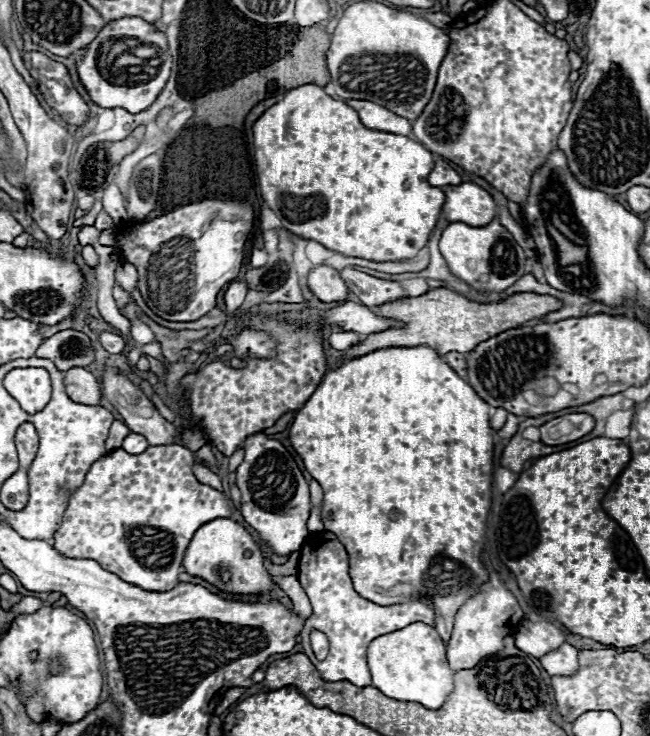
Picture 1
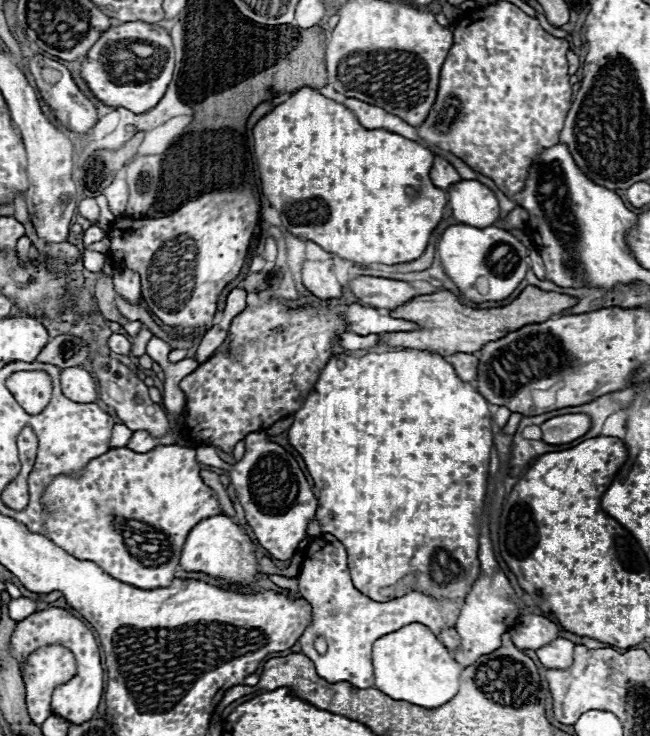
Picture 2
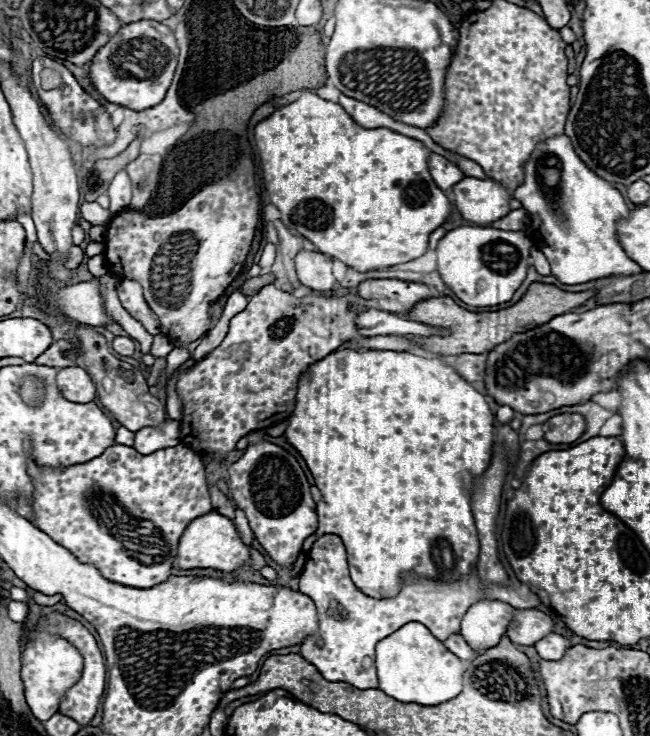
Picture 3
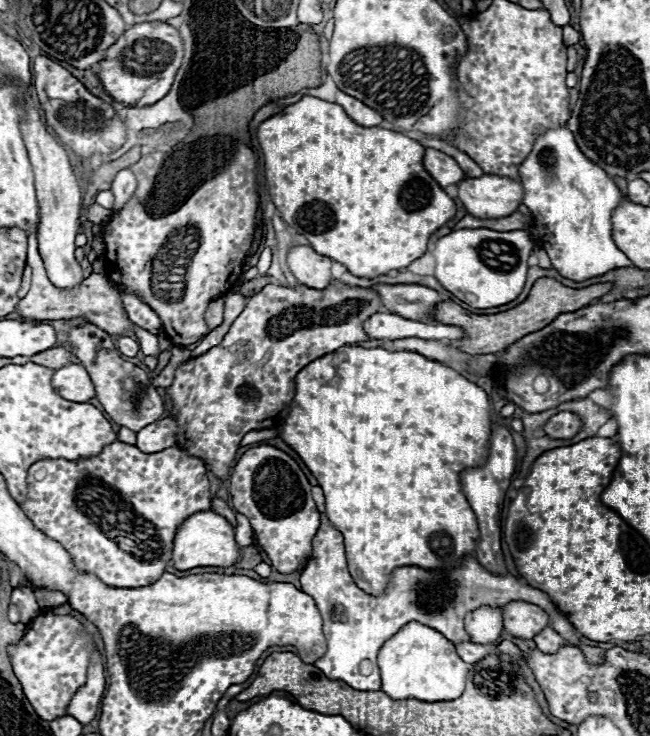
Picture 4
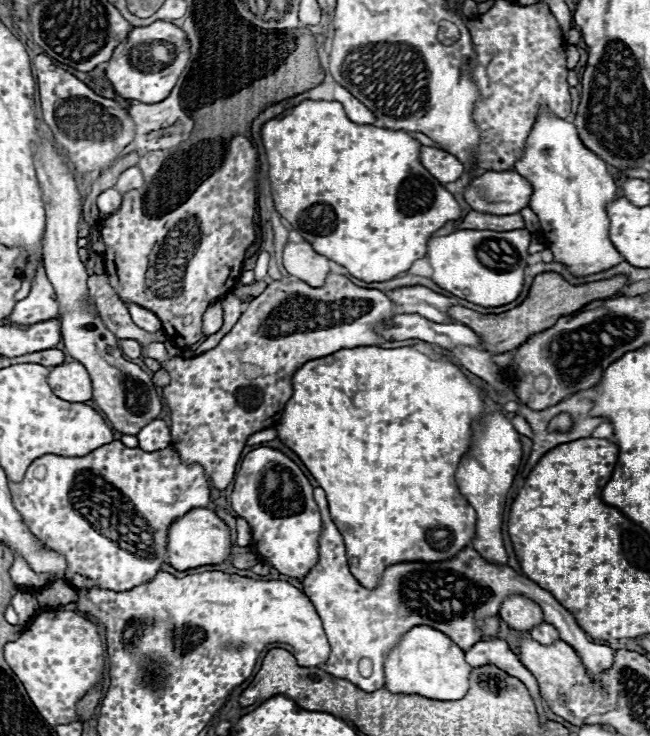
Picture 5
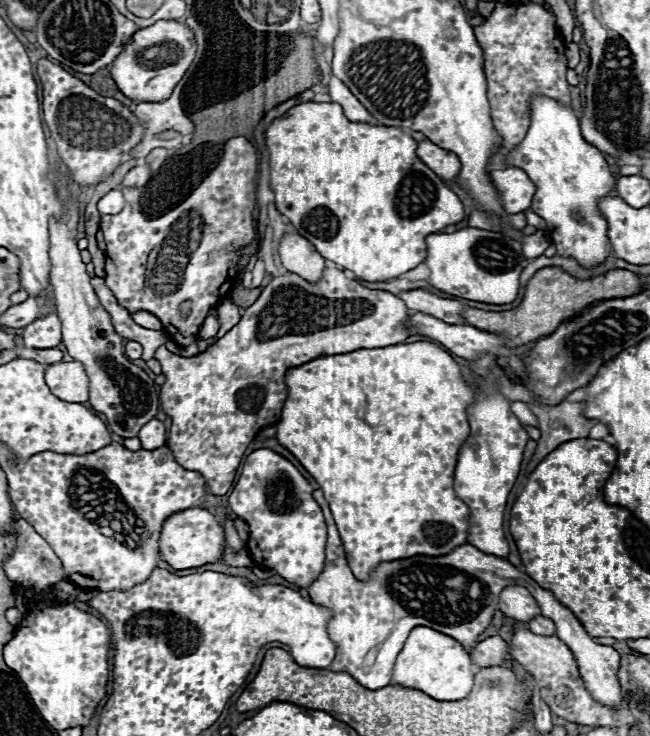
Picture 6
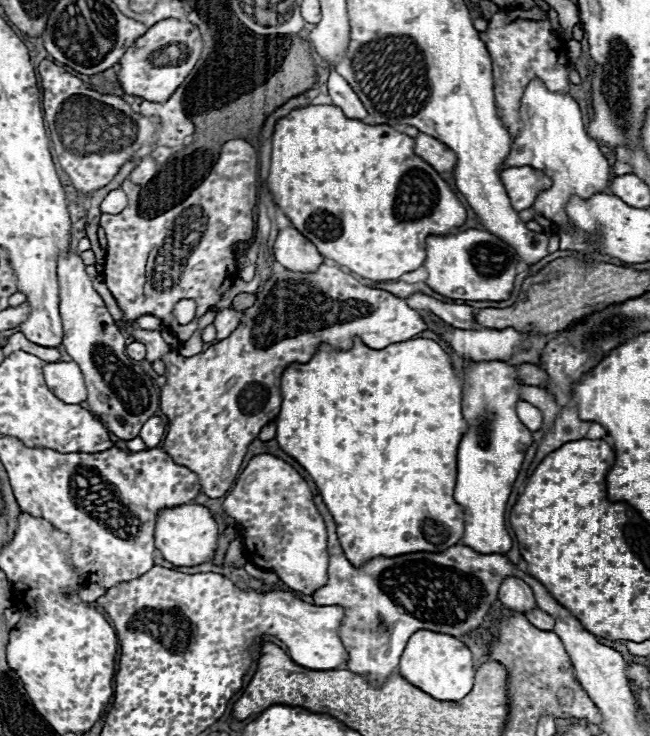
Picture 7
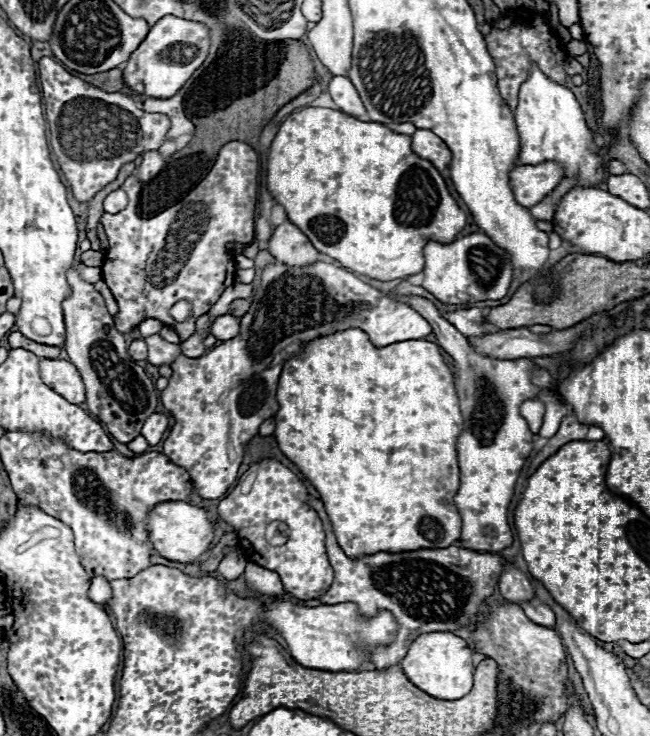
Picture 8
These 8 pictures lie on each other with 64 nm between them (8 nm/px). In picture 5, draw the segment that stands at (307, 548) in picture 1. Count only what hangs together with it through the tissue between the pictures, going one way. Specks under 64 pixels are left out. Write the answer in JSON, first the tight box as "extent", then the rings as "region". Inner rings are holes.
{"extent":[302,487,614,692],"region":[[[320,487],[314,488],[313,497],[318,504],[322,522],[324,522],[324,532],[320,536],[320,560],[308,572],[308,576],[304,578],[302,584],[304,584],[306,596],[312,600],[312,604],[316,606],[316,610],[320,612],[320,616],[324,620],[324,630],[326,630],[328,642],[332,646],[332,654],[330,654],[328,662],[320,664],[320,668],[326,670],[328,674],[352,680],[352,684],[356,684],[364,692],[380,690],[386,684],[386,678],[384,678],[384,660],[392,652],[392,648],[398,644],[398,640],[412,626],[430,626],[430,628],[436,628],[436,630],[444,632],[446,636],[450,636],[462,650],[468,650],[476,642],[480,642],[480,636],[482,636],[482,632],[480,632],[480,628],[478,628],[476,622],[484,620],[488,616],[496,616],[498,608],[500,608],[504,596],[508,596],[508,592],[524,592],[524,596],[528,596],[530,600],[536,600],[536,604],[540,604],[540,608],[544,610],[544,620],[548,620],[550,624],[554,624],[556,630],[560,632],[560,640],[564,640],[566,644],[570,644],[578,652],[578,656],[582,660],[582,666],[586,668],[586,672],[590,674],[590,678],[594,682],[600,682],[598,676],[612,668],[612,664],[614,664],[614,650],[610,646],[604,646],[604,644],[594,644],[592,638],[576,624],[574,616],[564,606],[560,606],[556,602],[556,598],[548,590],[542,590],[538,584],[534,584],[524,574],[514,572],[510,566],[498,566],[498,564],[492,564],[492,562],[484,560],[470,546],[464,548],[464,550],[460,550],[454,558],[442,560],[442,562],[400,562],[400,564],[392,564],[392,566],[388,566],[382,572],[380,582],[378,582],[376,588],[368,590],[368,588],[360,586],[356,582],[356,578],[350,574],[350,570],[348,570],[342,534],[338,532],[336,524],[332,522],[330,514],[328,514],[328,502],[324,490]],[[362,660],[368,660],[372,664],[372,670],[370,670],[368,676],[364,676],[360,672],[360,662]]]}

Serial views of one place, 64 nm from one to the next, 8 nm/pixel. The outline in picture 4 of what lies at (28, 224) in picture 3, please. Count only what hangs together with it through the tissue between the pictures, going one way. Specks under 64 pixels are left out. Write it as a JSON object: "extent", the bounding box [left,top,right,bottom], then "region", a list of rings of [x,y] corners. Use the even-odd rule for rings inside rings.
{"extent":[16,236,132,336],"region":[[[30,236],[28,240],[27,264],[32,266],[32,286],[30,292],[18,302],[16,312],[20,320],[66,320],[74,316],[86,318],[90,324],[96,324],[98,328],[104,328],[112,336],[124,336],[126,332],[132,332],[132,322],[128,320],[128,314],[122,306],[122,298],[118,288],[108,280],[106,274],[90,274],[78,288],[74,290],[58,290],[52,286],[52,282],[46,278],[46,270],[42,266],[42,258],[36,250],[36,238]]]}

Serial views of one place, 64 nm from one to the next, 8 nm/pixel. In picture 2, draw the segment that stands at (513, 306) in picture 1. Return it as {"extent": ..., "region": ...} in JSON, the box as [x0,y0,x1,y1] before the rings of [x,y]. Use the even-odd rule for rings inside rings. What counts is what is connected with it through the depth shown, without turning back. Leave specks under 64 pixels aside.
{"extent":[382,286,578,356],"region":[[[526,286],[522,294],[508,306],[502,308],[488,308],[488,310],[474,310],[466,308],[464,304],[458,302],[458,298],[448,292],[436,292],[436,294],[426,294],[426,296],[416,296],[408,304],[390,310],[390,316],[404,316],[404,320],[416,320],[420,324],[420,330],[416,332],[390,332],[382,334],[384,344],[388,346],[404,346],[404,348],[416,348],[416,350],[428,350],[436,352],[440,356],[452,356],[456,352],[480,352],[484,344],[494,342],[504,338],[508,332],[520,330],[528,324],[540,324],[548,320],[554,314],[560,314],[572,306],[576,306],[578,300],[574,296],[558,294],[558,292],[546,292],[536,286]]]}

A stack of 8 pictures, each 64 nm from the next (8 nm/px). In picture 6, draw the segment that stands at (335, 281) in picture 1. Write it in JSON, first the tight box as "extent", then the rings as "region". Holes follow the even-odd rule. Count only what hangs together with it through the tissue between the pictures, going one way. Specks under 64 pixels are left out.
{"extent":[278,232,324,282],"region":[[[286,232],[280,240],[278,254],[282,260],[282,266],[288,272],[294,272],[298,276],[304,276],[306,280],[316,282],[324,270],[324,258],[316,252],[316,248],[302,238],[300,234]]]}

